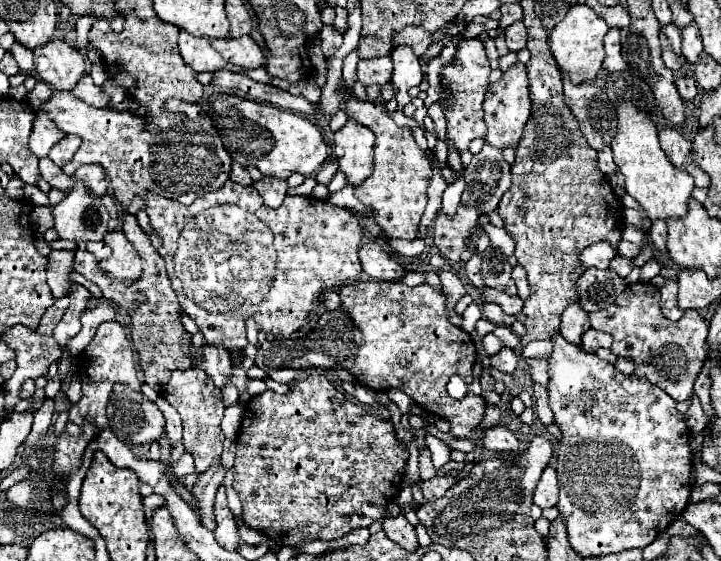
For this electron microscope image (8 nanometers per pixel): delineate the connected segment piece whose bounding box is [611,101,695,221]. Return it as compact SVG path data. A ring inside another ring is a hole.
M621 101L617 107L617 121L619 121L619 133L615 135L615 141L611 145L613 159L619 165L619 171L625 175L625 189L627 193L643 207L647 217L651 221L663 219L679 219L687 215L687 201L691 199L691 191L695 189L693 177L685 171L679 171L663 153L659 139L657 139L657 127L647 117L643 109L637 109L629 101Z

